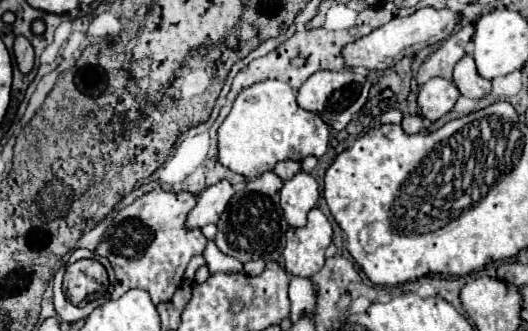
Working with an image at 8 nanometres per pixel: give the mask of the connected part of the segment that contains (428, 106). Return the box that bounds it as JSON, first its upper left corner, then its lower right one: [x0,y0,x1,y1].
[418,78,460,122]

